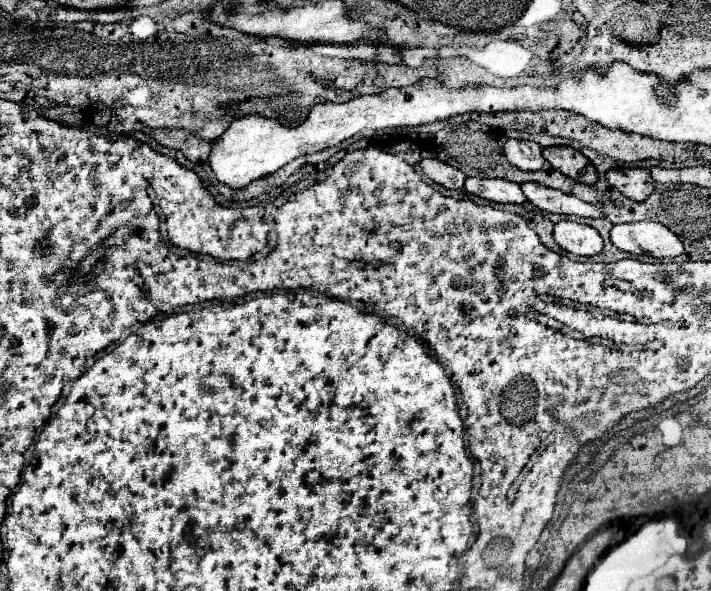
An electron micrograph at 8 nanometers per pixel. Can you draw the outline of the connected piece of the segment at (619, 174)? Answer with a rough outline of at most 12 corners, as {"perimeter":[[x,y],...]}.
{"perimeter":[[649,168],[607,170],[607,182],[637,202],[655,188]]}

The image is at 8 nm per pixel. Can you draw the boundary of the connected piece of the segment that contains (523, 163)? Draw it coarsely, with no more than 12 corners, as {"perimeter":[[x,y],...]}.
{"perimeter":[[509,138],[503,148],[519,170],[541,170],[541,146]]}

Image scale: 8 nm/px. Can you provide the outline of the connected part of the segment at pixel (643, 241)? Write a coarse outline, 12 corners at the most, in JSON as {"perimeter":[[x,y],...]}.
{"perimeter":[[659,222],[617,224],[611,242],[631,254],[675,258],[681,240]]}

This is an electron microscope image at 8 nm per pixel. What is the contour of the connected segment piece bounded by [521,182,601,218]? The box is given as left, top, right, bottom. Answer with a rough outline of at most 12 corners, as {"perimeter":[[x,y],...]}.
{"perimeter":[[523,182],[531,204],[545,212],[601,216],[593,204],[543,186]]}

